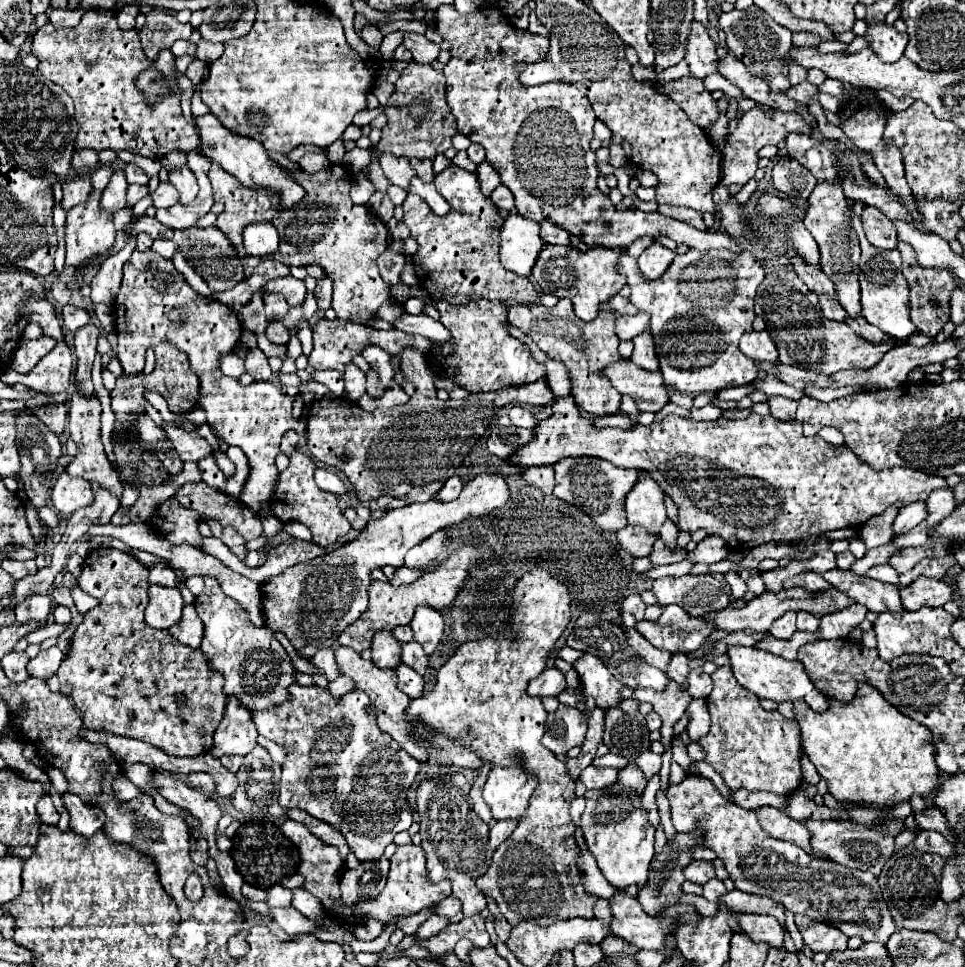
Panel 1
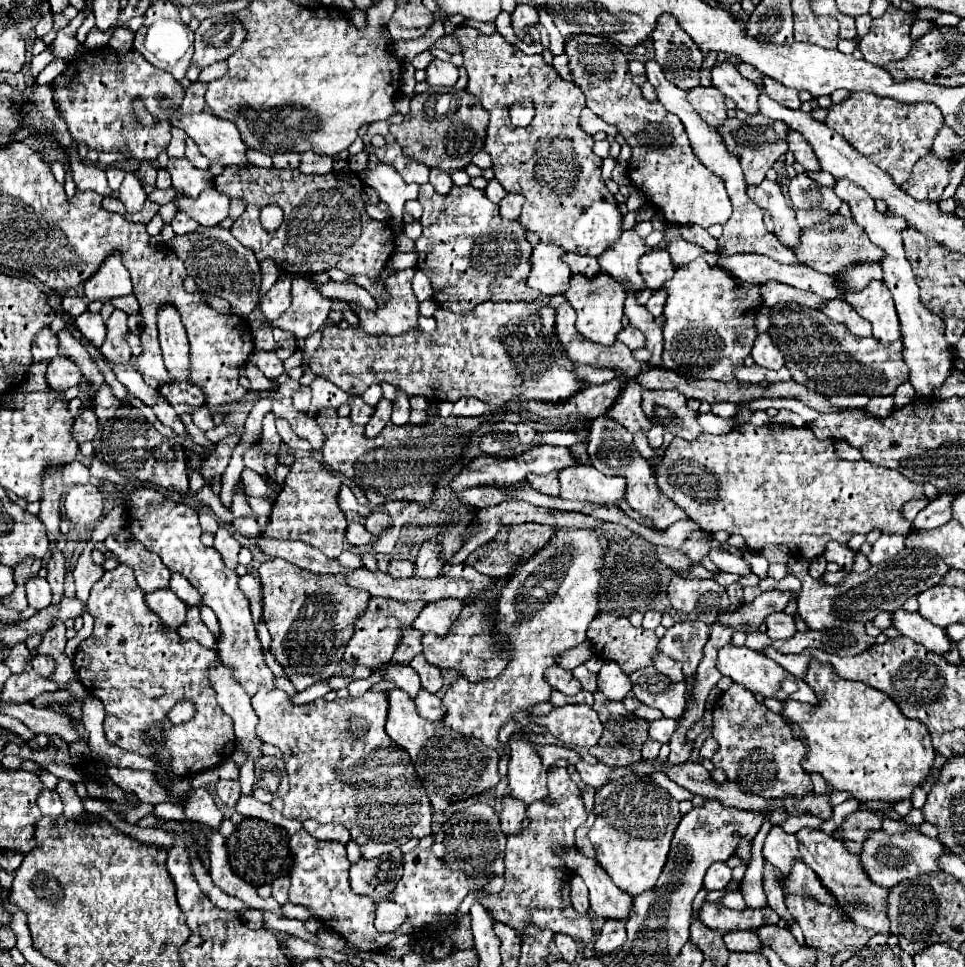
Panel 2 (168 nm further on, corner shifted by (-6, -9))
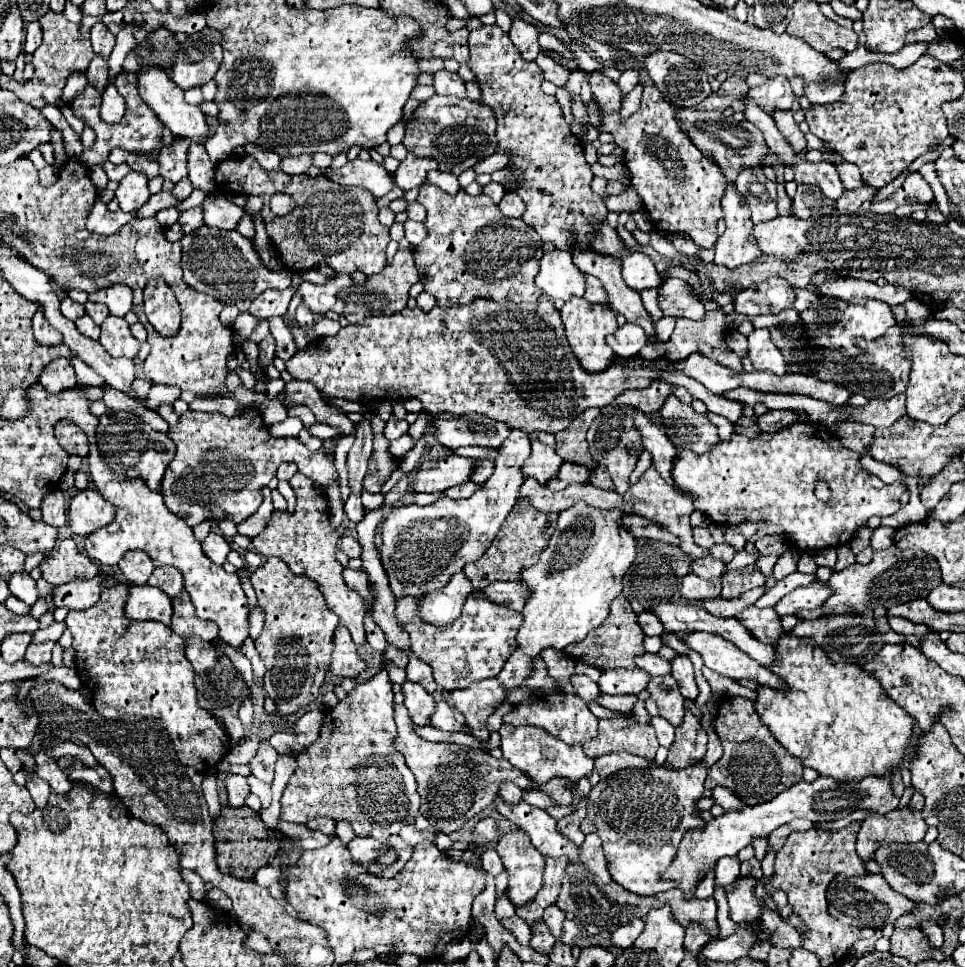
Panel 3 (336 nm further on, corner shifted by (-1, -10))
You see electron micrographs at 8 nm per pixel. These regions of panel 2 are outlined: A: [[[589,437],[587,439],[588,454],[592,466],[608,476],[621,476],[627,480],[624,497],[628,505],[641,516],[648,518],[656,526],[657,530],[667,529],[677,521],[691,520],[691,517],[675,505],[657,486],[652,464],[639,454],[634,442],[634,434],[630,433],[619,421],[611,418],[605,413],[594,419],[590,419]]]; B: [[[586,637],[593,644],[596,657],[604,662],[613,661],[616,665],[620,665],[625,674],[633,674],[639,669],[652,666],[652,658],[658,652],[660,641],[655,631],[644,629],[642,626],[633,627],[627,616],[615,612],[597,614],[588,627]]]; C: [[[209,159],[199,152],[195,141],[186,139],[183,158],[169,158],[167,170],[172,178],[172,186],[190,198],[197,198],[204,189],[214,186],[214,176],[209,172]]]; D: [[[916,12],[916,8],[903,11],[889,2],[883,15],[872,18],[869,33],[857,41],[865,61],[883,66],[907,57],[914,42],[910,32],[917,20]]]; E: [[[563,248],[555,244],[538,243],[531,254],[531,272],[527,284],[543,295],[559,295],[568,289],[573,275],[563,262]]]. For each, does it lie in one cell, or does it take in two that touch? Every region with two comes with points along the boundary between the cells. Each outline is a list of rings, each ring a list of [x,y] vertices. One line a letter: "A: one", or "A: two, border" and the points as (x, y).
A: one
B: one
C: two, border (184, 157), (197, 168), (207, 170)
D: one
E: one

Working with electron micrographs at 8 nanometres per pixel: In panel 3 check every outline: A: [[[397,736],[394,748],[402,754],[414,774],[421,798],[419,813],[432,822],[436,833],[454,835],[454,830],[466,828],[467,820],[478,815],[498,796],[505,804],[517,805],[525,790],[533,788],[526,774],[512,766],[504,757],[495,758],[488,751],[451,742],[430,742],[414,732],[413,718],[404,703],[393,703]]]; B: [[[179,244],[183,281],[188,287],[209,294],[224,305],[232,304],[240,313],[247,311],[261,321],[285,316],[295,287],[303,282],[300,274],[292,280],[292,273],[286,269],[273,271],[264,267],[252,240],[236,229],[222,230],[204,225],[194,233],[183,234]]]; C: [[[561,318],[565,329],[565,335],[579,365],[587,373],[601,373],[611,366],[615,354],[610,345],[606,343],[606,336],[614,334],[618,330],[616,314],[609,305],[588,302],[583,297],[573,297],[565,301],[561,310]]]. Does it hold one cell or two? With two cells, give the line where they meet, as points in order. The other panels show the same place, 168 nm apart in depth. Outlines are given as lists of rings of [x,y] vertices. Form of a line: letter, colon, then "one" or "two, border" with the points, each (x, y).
A: two, border (523, 791), (515, 783), (505, 781), (499, 787), (498, 795)
B: two, border (293, 280), (284, 289), (268, 288), (262, 291), (251, 302), (247, 311)
C: one

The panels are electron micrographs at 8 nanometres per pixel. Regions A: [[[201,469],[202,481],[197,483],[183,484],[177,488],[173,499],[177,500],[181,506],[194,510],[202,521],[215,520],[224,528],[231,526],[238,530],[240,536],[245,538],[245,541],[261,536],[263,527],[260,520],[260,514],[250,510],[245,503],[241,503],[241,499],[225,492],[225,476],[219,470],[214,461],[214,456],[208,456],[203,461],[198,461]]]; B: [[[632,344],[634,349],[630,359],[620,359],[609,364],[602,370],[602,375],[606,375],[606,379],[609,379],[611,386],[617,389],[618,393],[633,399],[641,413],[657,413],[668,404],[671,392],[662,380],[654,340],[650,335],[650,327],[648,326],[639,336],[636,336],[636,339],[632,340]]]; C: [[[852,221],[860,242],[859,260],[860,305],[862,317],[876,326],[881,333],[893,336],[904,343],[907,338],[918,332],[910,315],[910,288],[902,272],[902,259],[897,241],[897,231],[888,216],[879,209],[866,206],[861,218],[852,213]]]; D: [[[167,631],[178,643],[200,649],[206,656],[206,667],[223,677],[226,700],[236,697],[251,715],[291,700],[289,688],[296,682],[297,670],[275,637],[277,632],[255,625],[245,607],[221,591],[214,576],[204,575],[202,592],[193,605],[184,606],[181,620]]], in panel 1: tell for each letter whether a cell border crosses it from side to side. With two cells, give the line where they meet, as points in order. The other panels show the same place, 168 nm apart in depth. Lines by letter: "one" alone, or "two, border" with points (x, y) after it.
A: two, border (201, 481), (213, 487), (224, 491)
B: two, border (629, 359), (647, 371), (659, 371)
C: two, border (861, 218), (864, 236), (872, 245), (882, 249), (896, 247)
D: two, border (193, 605), (203, 625), (200, 648)

